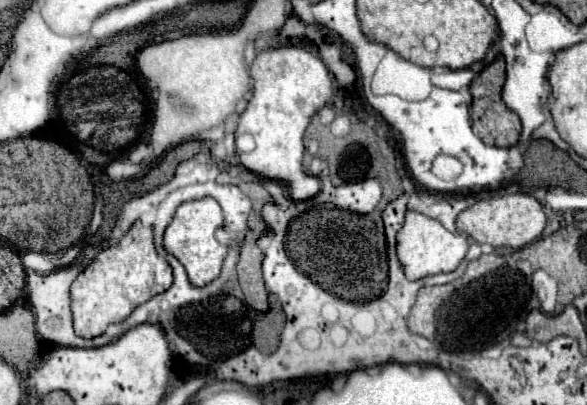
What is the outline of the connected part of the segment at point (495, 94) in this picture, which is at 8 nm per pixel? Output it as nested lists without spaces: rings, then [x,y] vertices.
[[[492,62],[490,66],[486,66],[470,84],[470,92],[472,92],[472,128],[474,132],[482,138],[482,142],[490,144],[490,146],[500,146],[500,148],[510,148],[516,146],[520,140],[520,118],[504,104],[500,92],[506,80],[506,66],[504,62]]]

